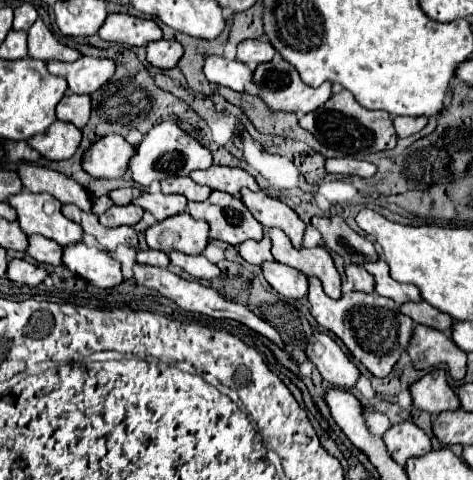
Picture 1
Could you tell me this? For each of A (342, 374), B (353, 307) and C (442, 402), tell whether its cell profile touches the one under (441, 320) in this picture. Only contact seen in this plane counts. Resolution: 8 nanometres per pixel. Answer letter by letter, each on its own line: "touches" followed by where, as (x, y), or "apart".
A: apart
B: touches (407, 316)
C: apart

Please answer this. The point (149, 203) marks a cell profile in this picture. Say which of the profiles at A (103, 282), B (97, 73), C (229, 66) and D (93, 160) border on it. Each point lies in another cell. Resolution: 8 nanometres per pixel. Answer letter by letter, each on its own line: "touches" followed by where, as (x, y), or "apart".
A: apart
B: apart
C: apart
D: apart

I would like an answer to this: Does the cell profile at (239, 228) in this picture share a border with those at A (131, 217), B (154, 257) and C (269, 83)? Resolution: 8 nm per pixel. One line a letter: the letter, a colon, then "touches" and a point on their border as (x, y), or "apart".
A: apart
B: apart
C: apart

